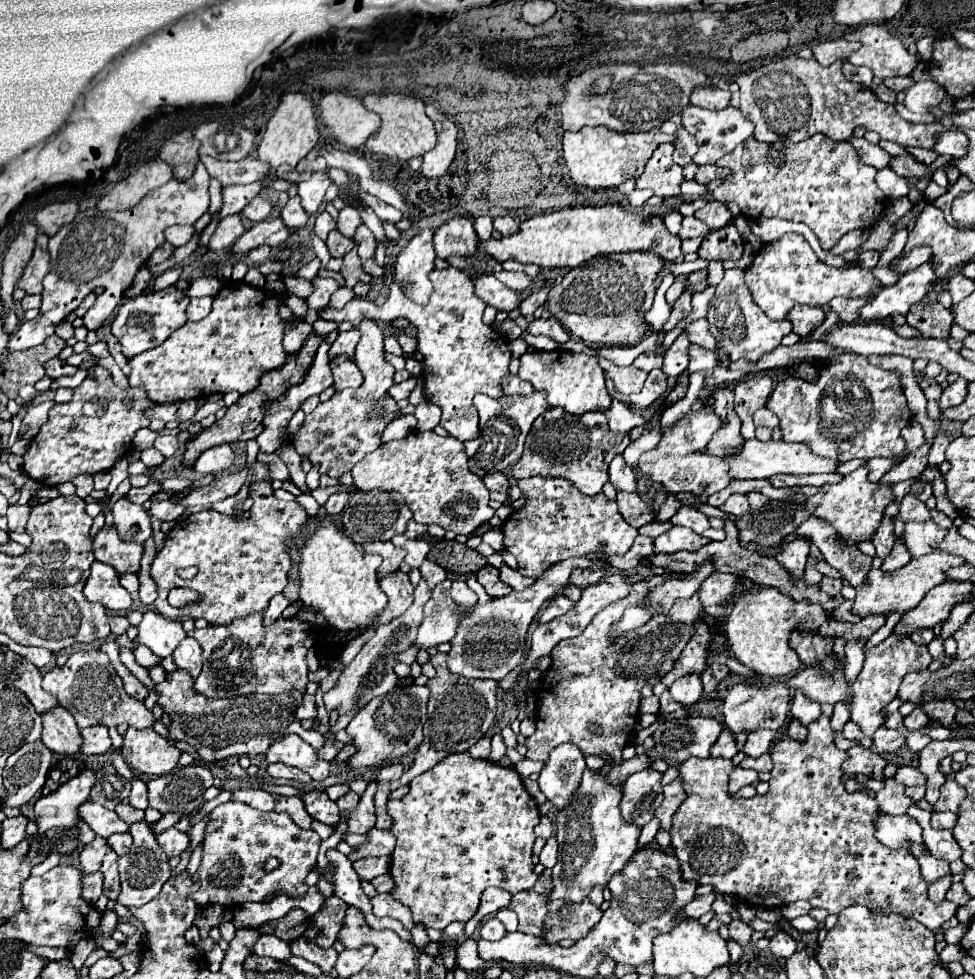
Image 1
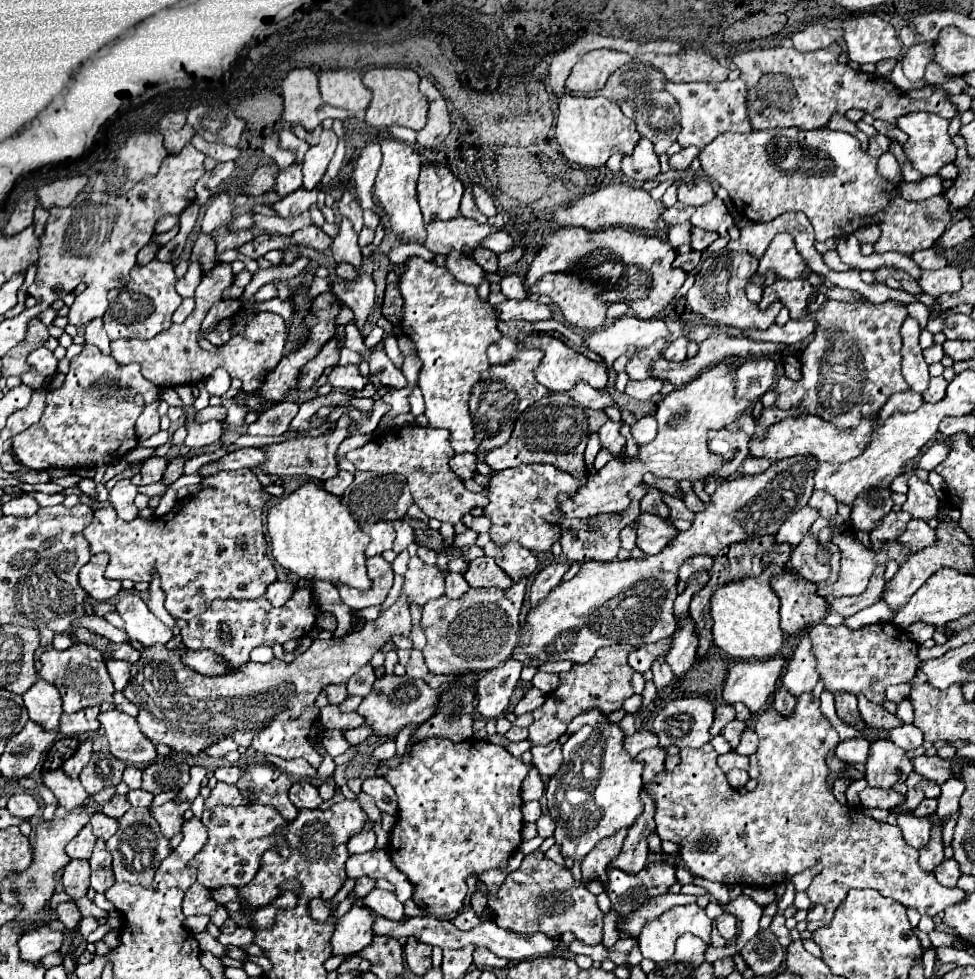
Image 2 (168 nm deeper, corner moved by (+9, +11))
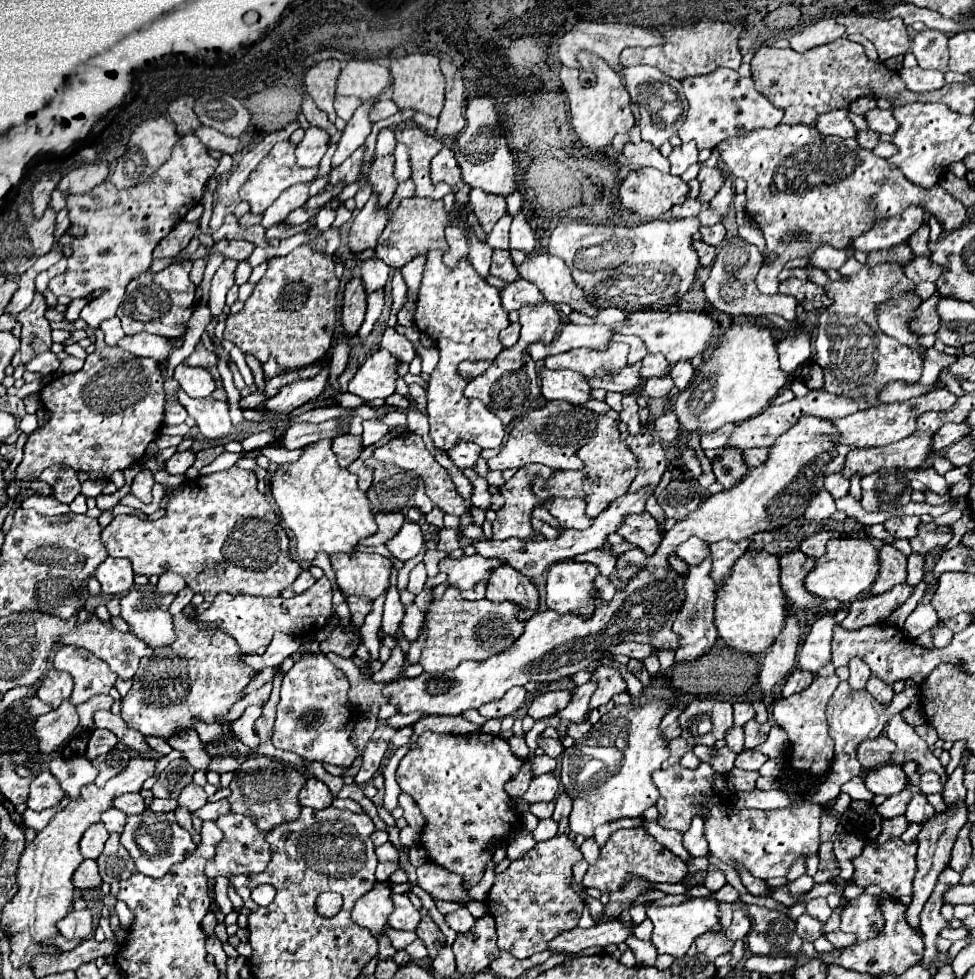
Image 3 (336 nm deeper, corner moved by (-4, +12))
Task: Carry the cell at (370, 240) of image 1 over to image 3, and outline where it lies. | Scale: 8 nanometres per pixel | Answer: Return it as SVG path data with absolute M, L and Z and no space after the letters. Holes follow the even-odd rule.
M393 155L379 157L371 163L367 179L369 179L369 185L371 185L373 193L379 197L377 209L383 209L391 201L391 197L397 189L397 183L393 179L393 163L395 163Z

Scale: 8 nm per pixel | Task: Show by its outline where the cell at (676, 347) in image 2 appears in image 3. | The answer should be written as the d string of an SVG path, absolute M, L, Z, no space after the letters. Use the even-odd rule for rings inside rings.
M679 361L679 363L675 363L673 367L671 367L671 379L675 381L675 387L677 389L685 389L689 383L691 383L691 379L693 379L693 375L695 375L695 367L689 363L689 361Z

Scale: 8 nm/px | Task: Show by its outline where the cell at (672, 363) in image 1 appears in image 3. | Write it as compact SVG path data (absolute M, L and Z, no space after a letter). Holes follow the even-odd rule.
M641 361L635 365L627 365L625 369L621 369L621 373L617 375L607 375L603 371L597 371L595 377L589 379L593 389L605 389L605 391L619 391L623 395L637 391L643 385L643 377L641 377Z

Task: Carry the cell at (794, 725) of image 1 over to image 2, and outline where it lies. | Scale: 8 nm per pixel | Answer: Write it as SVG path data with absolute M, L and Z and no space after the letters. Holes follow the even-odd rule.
M780 686L780 688L774 692L774 702L772 702L772 706L774 706L780 714L784 714L784 716L792 714L794 704L796 704L796 696L792 696L792 692L788 692L784 686Z

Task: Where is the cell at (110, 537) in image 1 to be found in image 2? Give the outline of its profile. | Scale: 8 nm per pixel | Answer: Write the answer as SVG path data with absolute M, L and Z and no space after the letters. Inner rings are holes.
M220 470L201 481L204 488L178 502L172 514L156 517L158 520L136 518L136 522L124 522L116 516L114 508L100 508L94 512L92 524L84 530L84 538L90 542L92 554L108 552L110 564L106 568L108 578L150 582L152 572L160 576L160 586L166 592L166 610L174 618L192 620L194 616L208 610L216 598L244 598L254 600L264 596L268 584L276 580L276 570L268 558L264 540L264 504L270 500L262 492L262 484L248 470Z

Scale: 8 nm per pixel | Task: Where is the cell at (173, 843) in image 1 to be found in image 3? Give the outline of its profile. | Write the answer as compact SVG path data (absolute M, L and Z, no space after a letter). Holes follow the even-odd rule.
M189 783L189 785L181 791L177 803L179 803L179 807L187 807L191 813L195 813L197 809L201 809L201 807L207 803L207 795L205 795L203 787L199 787L199 785L195 785L195 783Z

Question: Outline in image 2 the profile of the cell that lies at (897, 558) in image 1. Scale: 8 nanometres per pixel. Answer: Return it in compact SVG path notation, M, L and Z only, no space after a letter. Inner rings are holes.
M890 512L880 520L880 526L876 526L870 532L870 544L874 550L880 550L884 542L888 540L896 540L904 530L906 524L912 520L912 516L908 512Z

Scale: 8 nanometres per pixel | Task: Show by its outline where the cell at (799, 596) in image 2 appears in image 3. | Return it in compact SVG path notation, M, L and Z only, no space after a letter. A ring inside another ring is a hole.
M793 551L783 555L779 563L781 563L781 587L789 603L807 615L817 615L815 607L821 605L823 601L819 597L813 597L805 589L805 575L809 575L809 571L813 569L815 559L805 557L801 551Z

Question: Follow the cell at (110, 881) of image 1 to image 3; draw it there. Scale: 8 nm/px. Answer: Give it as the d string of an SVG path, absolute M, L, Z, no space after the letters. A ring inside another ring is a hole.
M111 833L111 837L105 843L103 853L96 860L99 874L103 882L112 884L115 881L126 880L135 872L135 864L128 851L120 843L120 835Z

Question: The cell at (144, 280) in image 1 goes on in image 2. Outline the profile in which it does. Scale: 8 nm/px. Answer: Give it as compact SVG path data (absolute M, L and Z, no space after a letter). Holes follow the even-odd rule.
M156 242L146 244L146 246L138 252L138 264L140 264L140 266L144 266L144 264L152 262L152 260L156 258L156 254L158 254L158 250L160 250L160 248L162 248L162 246L160 246L160 244L156 244Z

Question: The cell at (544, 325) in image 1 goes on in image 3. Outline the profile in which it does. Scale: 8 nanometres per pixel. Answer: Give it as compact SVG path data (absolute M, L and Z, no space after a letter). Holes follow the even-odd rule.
M517 279L501 291L501 305L505 311L519 311L525 305L547 305L547 301L533 283Z

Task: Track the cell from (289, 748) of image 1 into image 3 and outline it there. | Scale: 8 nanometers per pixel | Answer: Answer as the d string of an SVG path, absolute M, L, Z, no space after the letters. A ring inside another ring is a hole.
M323 653L305 655L283 677L281 701L277 705L277 719L271 737L273 745L277 749L293 751L307 761L351 767L357 751L351 745L349 735L357 717L347 699L347 691L347 677Z

